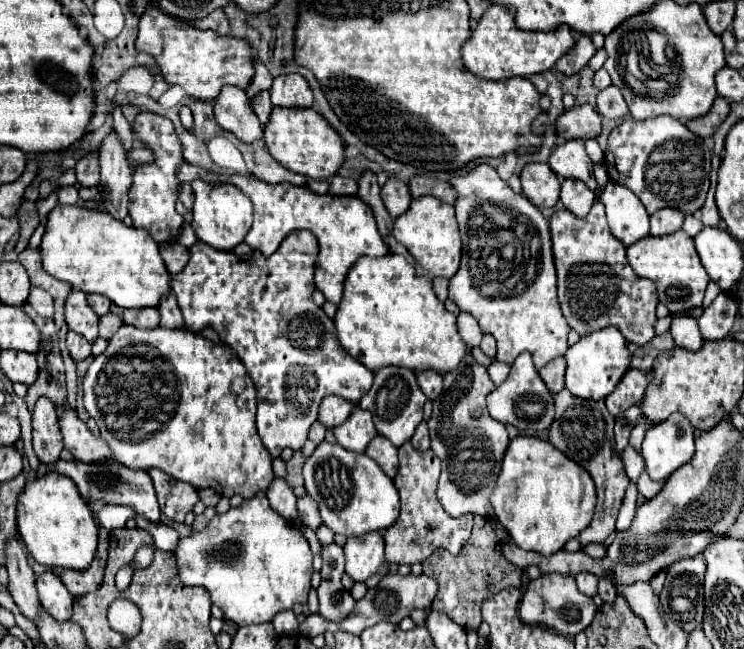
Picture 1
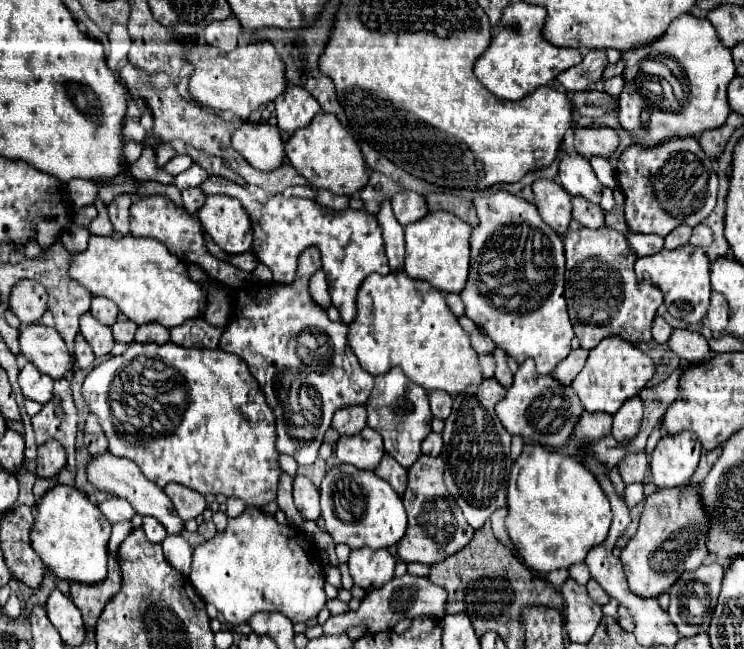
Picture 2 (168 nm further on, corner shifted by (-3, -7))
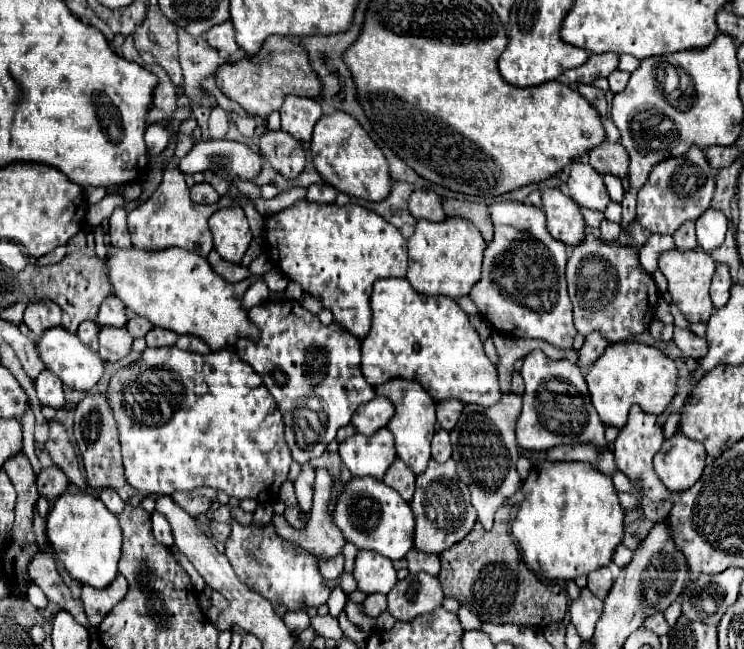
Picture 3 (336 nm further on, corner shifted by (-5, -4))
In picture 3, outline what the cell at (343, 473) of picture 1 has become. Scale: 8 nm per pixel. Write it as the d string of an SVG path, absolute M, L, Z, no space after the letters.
M351 477L345 483L345 489L335 499L333 523L355 547L371 549L393 561L405 557L413 547L415 519L409 503L403 501L403 497L395 489L373 477Z

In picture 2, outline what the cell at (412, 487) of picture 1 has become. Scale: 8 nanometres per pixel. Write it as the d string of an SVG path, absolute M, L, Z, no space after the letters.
M421 456L409 468L409 484L403 494L409 526L405 536L397 544L397 552L403 562L437 564L445 560L445 556L463 550L473 538L475 530L469 528L465 516L457 508L457 502L453 500L453 496L449 496L449 490L443 484L443 470L445 470L445 462L431 456Z

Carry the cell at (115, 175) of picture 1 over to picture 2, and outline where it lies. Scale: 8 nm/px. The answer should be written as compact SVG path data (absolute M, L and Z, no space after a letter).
M127 194L117 196L107 206L107 212L109 212L109 220L113 224L113 230L115 232L121 232L123 236L129 234L129 206L131 206L131 196L127 196Z

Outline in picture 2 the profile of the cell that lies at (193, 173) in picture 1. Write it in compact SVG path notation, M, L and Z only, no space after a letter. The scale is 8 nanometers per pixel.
M209 176L201 184L201 190L205 194L227 194L237 198L249 212L251 224L253 224L253 252L257 258L271 268L273 280L281 284L291 284L293 278L297 278L297 262L299 256L315 246L321 254L323 272L327 274L329 294L333 300L333 306L339 310L341 320L345 324L351 324L357 316L357 292L363 280L377 272L377 274L389 274L391 268L387 264L385 256L385 242L383 242L383 230L377 222L377 218L363 210L325 210L315 200L307 198L295 198L295 196L273 196L267 200L267 204L259 204L247 188L221 178L221 176Z

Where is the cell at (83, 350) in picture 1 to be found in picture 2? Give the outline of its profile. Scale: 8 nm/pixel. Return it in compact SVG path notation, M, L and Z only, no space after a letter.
M77 334L77 338L75 338L75 360L81 370L93 366L93 360L95 360L91 346L85 342L85 338L81 334Z

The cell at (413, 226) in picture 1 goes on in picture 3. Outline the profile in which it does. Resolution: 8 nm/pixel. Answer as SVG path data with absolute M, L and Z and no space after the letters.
M447 217L445 221L417 221L415 233L409 237L409 269L407 281L427 295L447 295L463 297L471 291L475 281L479 281L481 261L483 261L483 237L479 229L459 217Z

